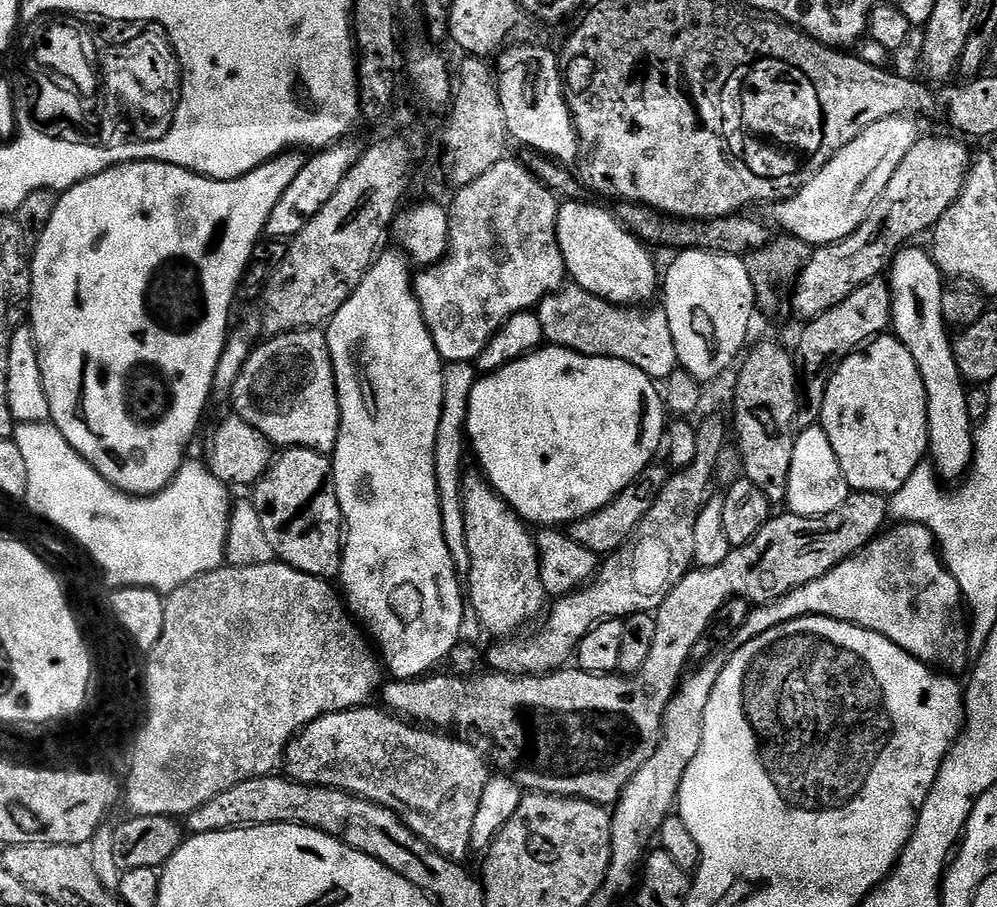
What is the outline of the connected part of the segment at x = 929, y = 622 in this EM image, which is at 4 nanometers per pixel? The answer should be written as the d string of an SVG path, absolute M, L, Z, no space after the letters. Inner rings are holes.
M900 522L892 528L875 535L864 548L846 557L840 564L820 578L806 582L779 597L770 604L762 604L751 609L752 613L744 620L744 625L736 632L737 645L750 642L774 626L782 626L791 620L801 620L803 616L824 616L827 620L840 620L854 624L864 632L885 636L892 644L897 644L903 652L920 661L921 664L952 664L960 652L960 644L965 643L966 628L960 625L962 597L960 587L944 567L938 545L925 529L911 523Z

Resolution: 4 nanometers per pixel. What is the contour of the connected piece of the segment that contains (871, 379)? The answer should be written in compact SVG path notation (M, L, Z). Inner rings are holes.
M884 334L873 339L863 350L857 350L848 355L845 360L840 361L831 369L827 377L828 385L824 388L824 397L820 400L820 424L819 427L824 433L827 447L832 447L832 452L836 455L836 464L840 467L840 472L844 475L844 480L849 484L853 493L879 494L885 492L891 494L899 490L916 471L920 464L920 459L925 459L926 445L928 444L928 418L925 405L922 403L922 388L920 383L920 371L916 368L916 363L912 355L906 350L906 346L896 339L895 335Z

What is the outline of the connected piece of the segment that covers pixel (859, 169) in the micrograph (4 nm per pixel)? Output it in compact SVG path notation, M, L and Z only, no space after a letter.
M889 116L887 120L874 122L849 144L842 146L829 160L819 165L805 179L799 192L771 205L772 220L791 239L800 240L807 246L833 244L846 238L856 229L858 220L852 211L860 200L860 191L881 173L887 174L914 146L918 139L917 121L902 116Z

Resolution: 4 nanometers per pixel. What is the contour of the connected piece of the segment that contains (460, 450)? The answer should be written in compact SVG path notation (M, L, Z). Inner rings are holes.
M445 365L442 377L445 390L443 414L440 420L440 428L436 440L436 446L432 449L433 481L440 506L440 521L443 526L444 541L449 551L454 552L454 532L460 528L460 520L452 512L464 512L464 507L456 508L461 502L461 486L463 484L464 452L466 456L467 437L464 434L464 420L468 409L468 396L476 381L472 367L463 365ZM468 368L468 369L467 369Z

